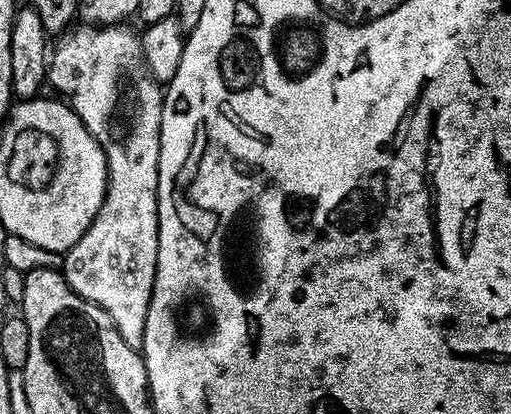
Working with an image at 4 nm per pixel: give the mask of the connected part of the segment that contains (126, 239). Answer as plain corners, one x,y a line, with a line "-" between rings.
88,24
78,25
76,28
70,28
56,39
57,47
52,47
51,57
49,59
49,72
47,75
48,85
54,86
58,90
56,93
60,95
67,105
76,112
79,120
83,120
83,124
87,128
87,132
91,132
91,136
103,148
105,153
105,163
109,169
109,182
105,186
105,203
99,208
99,212
95,216
95,220
87,228
87,232
83,232
83,236
79,236
79,240
70,248
64,251
65,266
63,265
63,273
67,284
72,288
74,294
78,294
83,300
87,300
91,304
95,304
99,308
103,308
103,312
107,312
107,316
111,316
111,320
115,324
118,336
121,337
122,343
130,346
132,350
140,351
143,344
143,336
147,328
147,308
151,304
151,292
153,291
153,281
155,280
155,272
157,271
157,253
159,252
159,224
157,223
157,189
159,188
159,144
161,143
161,103
163,101
163,86
153,77
153,73
149,71
149,66
145,62
145,53
141,47
141,39
138,31
128,30
128,25
118,24
116,26
90,26

